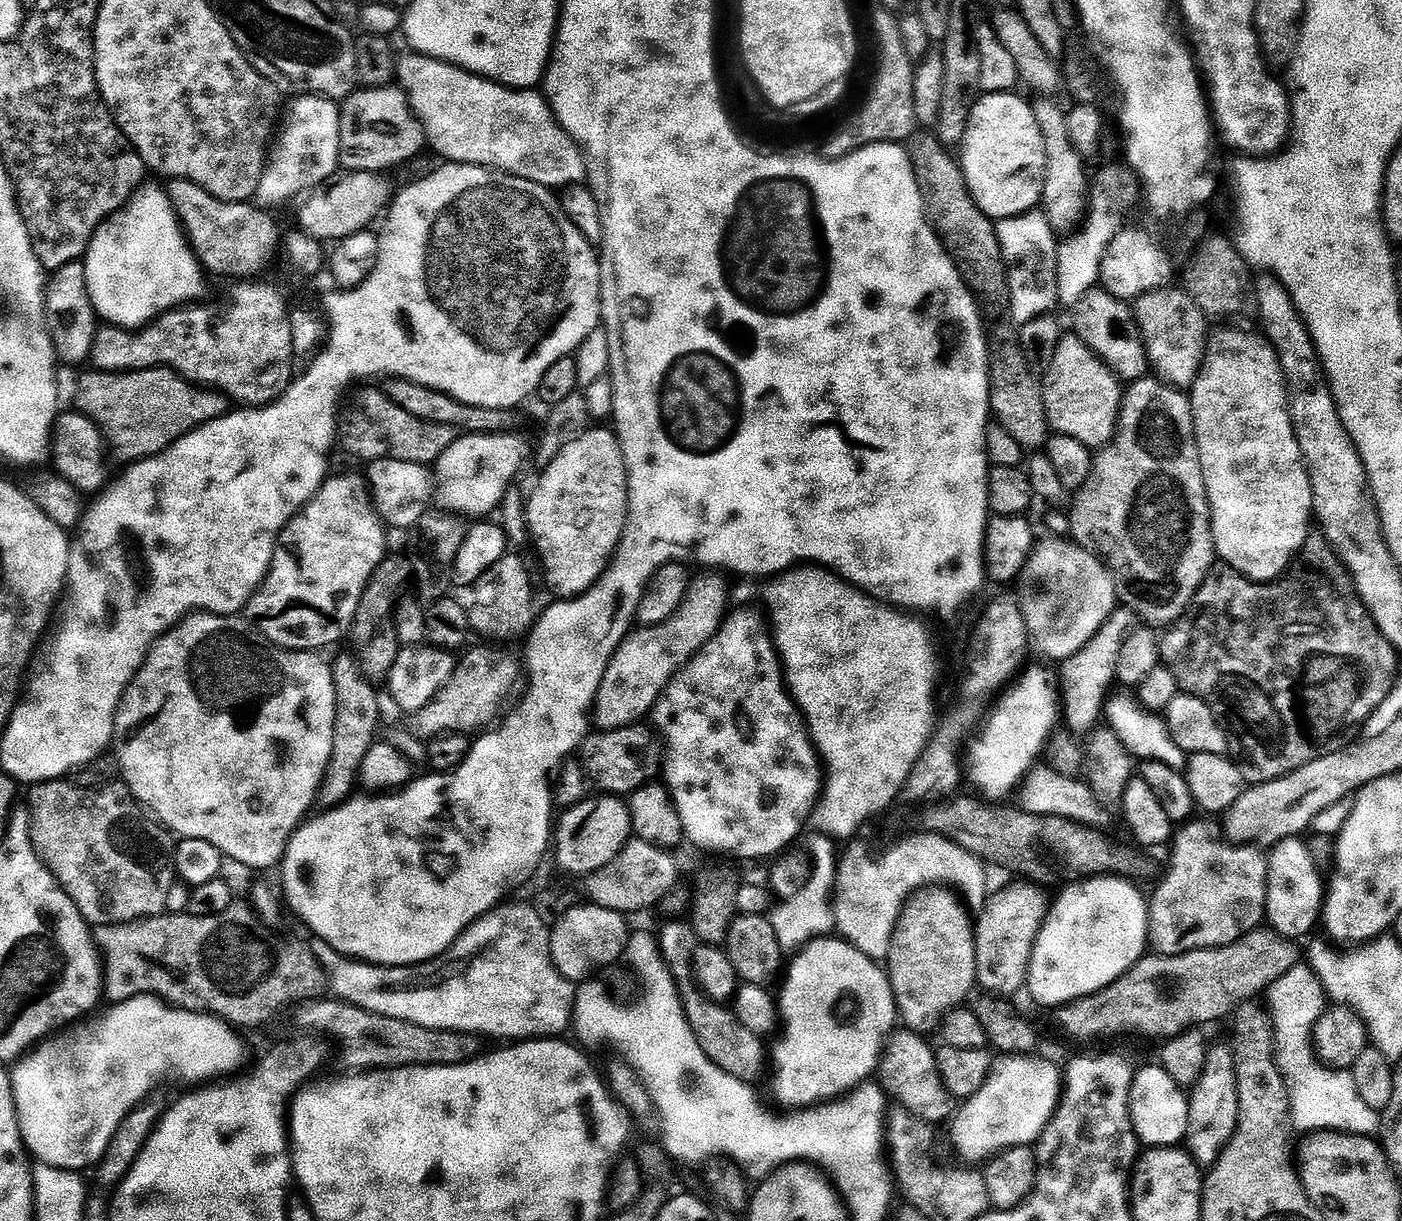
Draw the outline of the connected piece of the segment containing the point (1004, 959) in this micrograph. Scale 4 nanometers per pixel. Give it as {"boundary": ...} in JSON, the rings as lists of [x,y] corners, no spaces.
{"boundary":[[[1012,884],[1001,892],[993,891],[985,900],[983,908],[979,909],[974,920],[976,933],[976,978],[979,987],[993,996],[1005,998],[1015,997],[1015,992],[1024,992],[1028,983],[1028,967],[1034,954],[1034,946],[1038,934],[1042,930],[1044,920],[1048,917],[1050,896],[1032,884]]]}

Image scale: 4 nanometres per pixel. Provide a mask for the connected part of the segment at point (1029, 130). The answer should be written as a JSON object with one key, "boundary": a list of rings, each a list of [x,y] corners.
{"boundary":[[[1015,91],[981,95],[970,110],[965,136],[958,145],[958,166],[964,172],[966,186],[974,202],[993,221],[1031,212],[1043,198],[1046,142],[1033,105],[1016,95]]]}

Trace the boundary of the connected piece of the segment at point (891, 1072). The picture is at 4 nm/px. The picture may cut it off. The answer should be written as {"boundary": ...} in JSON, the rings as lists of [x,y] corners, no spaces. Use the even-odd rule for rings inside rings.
{"boundary":[[[896,1030],[888,1037],[883,1053],[880,1057],[880,1066],[878,1069],[878,1080],[883,1090],[891,1099],[897,1100],[896,1104],[901,1109],[916,1116],[925,1122],[928,1126],[940,1124],[943,1120],[949,1121],[954,1114],[954,1098],[946,1090],[946,1086],[940,1077],[940,1071],[936,1065],[936,1053],[933,1045],[928,1045],[923,1040],[921,1033],[916,1030]]]}

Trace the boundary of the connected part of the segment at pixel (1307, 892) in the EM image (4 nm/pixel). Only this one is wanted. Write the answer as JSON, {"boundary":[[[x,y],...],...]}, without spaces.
{"boundary":[[[1303,839],[1280,841],[1270,848],[1268,859],[1268,902],[1266,920],[1271,931],[1279,936],[1301,938],[1311,930],[1322,916],[1326,899],[1325,881],[1320,881],[1316,860],[1303,844]]]}

